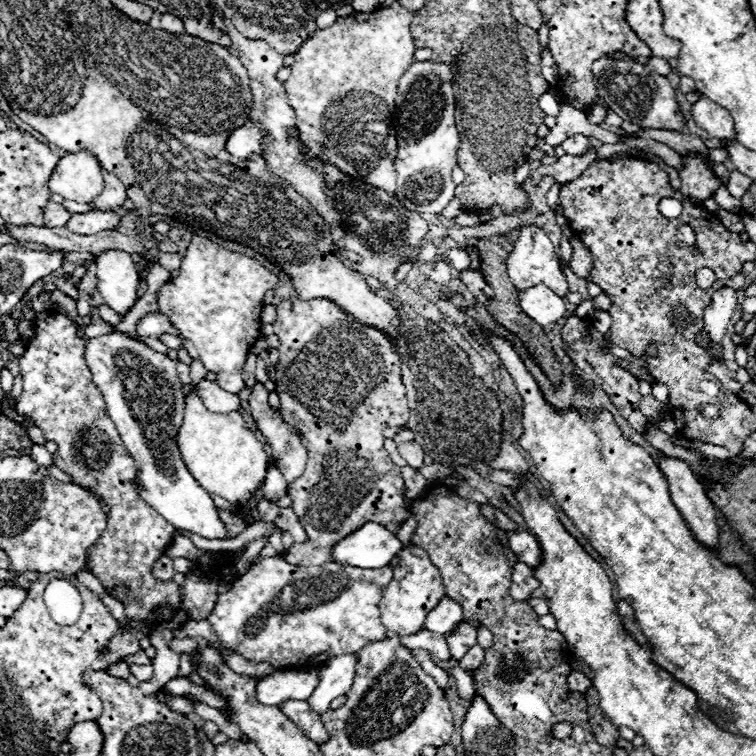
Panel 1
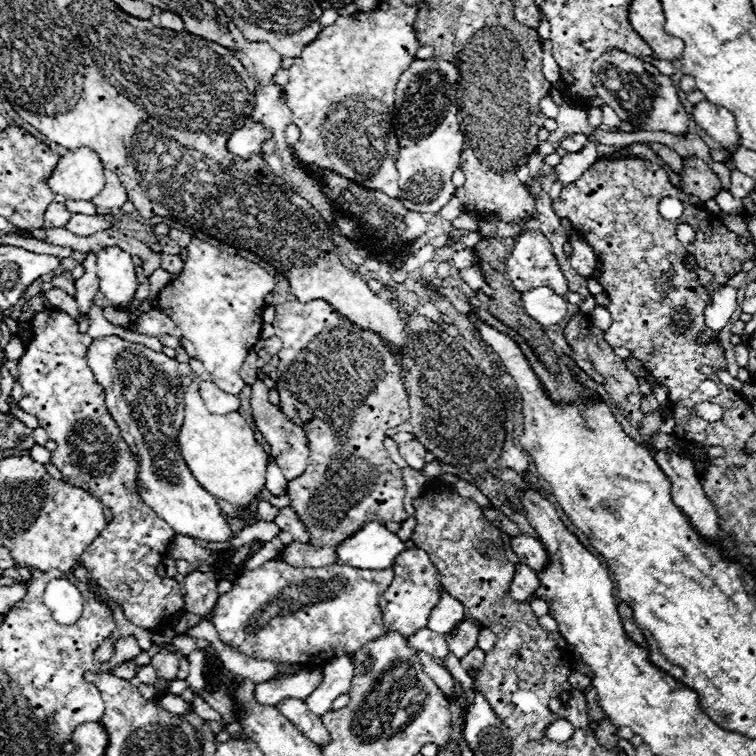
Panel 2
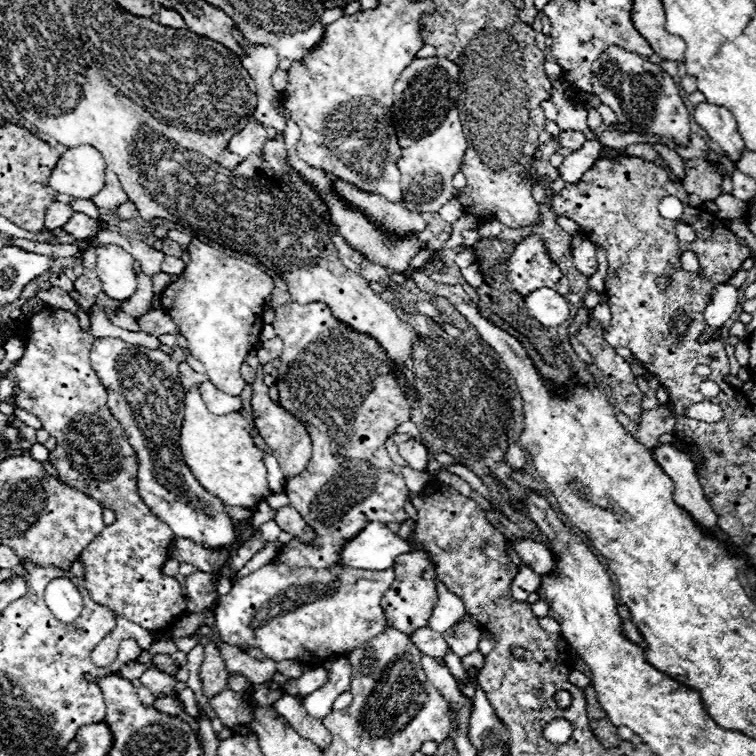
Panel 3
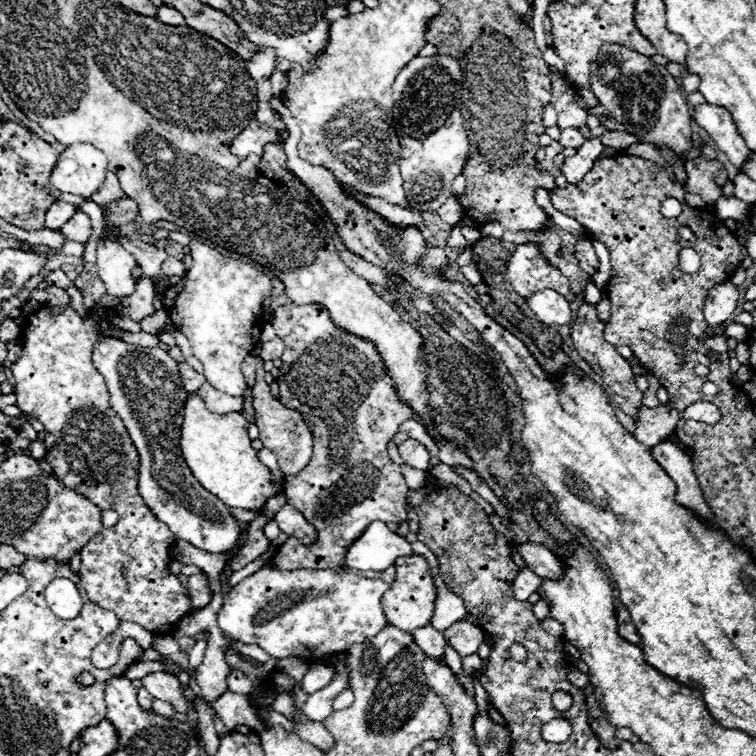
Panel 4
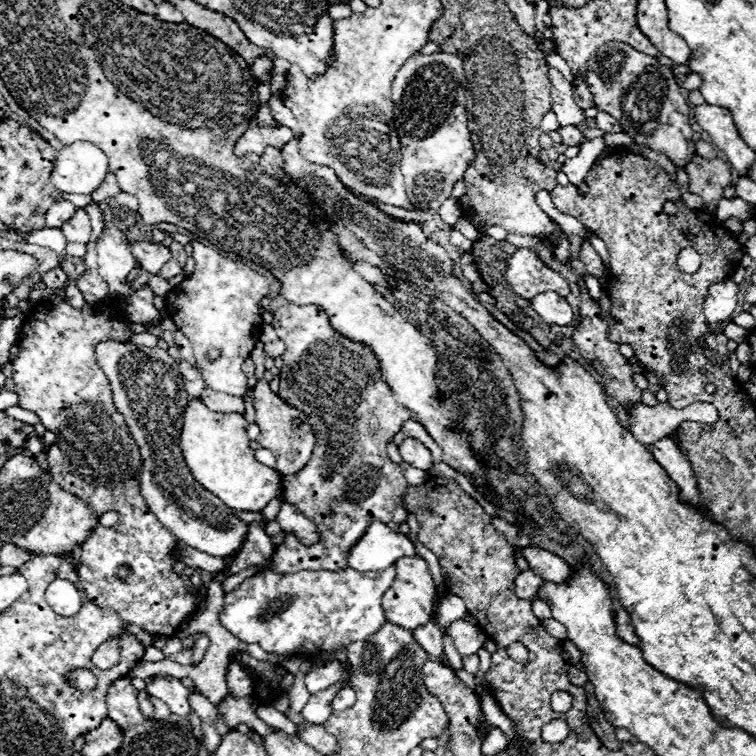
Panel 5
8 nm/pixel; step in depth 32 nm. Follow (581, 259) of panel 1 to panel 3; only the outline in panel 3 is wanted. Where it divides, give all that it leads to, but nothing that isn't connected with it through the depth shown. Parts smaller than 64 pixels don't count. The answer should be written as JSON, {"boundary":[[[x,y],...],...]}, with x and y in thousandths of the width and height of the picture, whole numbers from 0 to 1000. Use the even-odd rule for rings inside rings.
{"boundary":[[[759,312],[759,320],[757,320],[757,349],[759,349],[762,357],[767,357],[775,365],[783,365],[788,360],[788,354],[791,354],[788,333],[786,333],[786,325],[778,317],[770,317],[770,315]]]}

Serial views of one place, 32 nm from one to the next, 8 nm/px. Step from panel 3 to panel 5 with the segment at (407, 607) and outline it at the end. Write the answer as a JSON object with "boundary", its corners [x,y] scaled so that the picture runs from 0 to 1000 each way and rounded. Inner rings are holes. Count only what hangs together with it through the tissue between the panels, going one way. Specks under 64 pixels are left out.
{"boundary":[[[556,735],[529,738],[529,741],[524,741],[521,749],[524,749],[524,767],[508,783],[508,791],[505,791],[511,817],[513,817],[513,823],[519,823],[524,828],[534,828],[534,833],[550,833],[553,828],[561,828],[571,817],[574,767],[569,762],[563,741]]]}

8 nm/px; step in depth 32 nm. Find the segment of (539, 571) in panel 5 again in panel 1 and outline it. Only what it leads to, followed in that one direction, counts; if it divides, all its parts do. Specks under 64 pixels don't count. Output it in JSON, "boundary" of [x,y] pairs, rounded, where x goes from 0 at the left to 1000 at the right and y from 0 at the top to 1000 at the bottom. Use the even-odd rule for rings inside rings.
{"boundary":[[[683,701],[677,706],[672,706],[672,720],[677,725],[677,730],[685,735],[688,743],[696,743],[698,749],[709,751],[714,746],[714,720],[709,717],[709,712],[701,704],[693,701]]]}

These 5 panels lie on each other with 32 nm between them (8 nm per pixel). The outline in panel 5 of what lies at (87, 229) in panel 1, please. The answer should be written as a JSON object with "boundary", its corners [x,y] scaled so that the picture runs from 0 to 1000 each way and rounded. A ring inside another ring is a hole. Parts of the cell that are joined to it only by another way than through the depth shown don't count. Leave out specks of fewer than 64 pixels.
{"boundary":[[[101,278],[101,283],[79,302],[85,315],[90,320],[108,320],[114,323],[116,315],[119,315],[119,307],[122,307],[122,299],[119,299],[119,288],[111,278]]]}

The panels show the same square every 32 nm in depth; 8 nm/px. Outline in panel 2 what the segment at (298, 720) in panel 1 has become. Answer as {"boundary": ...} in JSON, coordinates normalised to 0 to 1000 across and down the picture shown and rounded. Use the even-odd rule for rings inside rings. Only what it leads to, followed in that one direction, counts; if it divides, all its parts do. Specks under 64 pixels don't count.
{"boundary":[[[378,923],[365,934],[407,979],[418,981],[421,987],[429,987],[437,981],[437,971],[429,963],[423,947],[413,944],[405,937],[405,929],[392,929],[392,923]]]}

